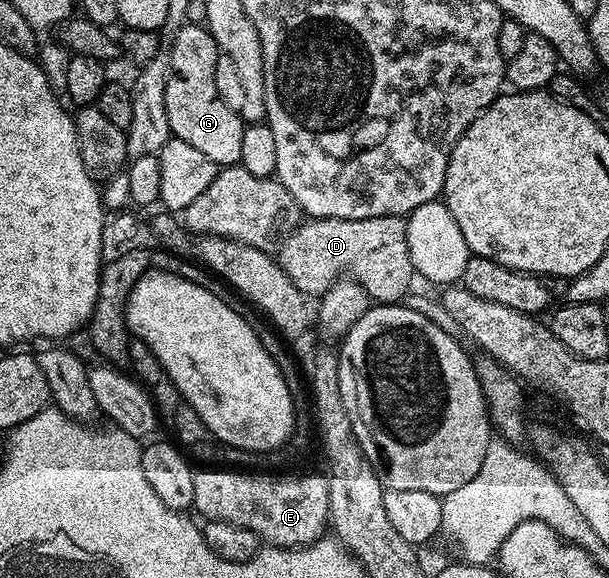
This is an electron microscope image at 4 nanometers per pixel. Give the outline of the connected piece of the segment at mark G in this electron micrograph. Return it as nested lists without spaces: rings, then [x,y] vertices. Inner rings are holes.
[[[187,23],[172,37],[168,47],[170,56],[170,76],[164,93],[164,105],[168,109],[168,125],[170,134],[180,141],[188,141],[200,153],[206,154],[208,161],[218,164],[219,168],[232,167],[240,164],[240,148],[244,141],[244,124],[241,117],[228,109],[225,99],[220,94],[218,83],[218,59],[220,52],[216,41],[210,36],[205,26]]]

